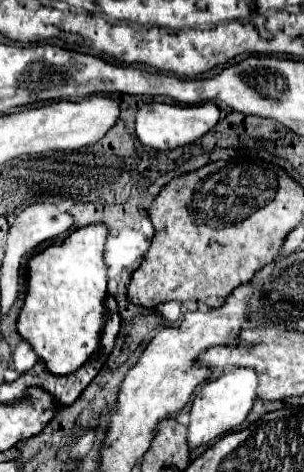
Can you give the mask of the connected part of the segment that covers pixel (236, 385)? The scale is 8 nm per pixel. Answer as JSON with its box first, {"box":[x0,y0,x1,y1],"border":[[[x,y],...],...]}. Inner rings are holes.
{"box":[188,368,258,448],"border":[[[234,368],[224,372],[222,376],[218,376],[216,380],[210,380],[208,384],[204,384],[190,408],[190,424],[188,424],[188,446],[190,448],[198,448],[198,446],[208,446],[212,442],[216,442],[218,438],[222,438],[224,434],[228,434],[230,430],[234,430],[236,426],[240,426],[254,400],[256,400],[256,388],[258,388],[258,376],[254,370],[250,368]]]}

